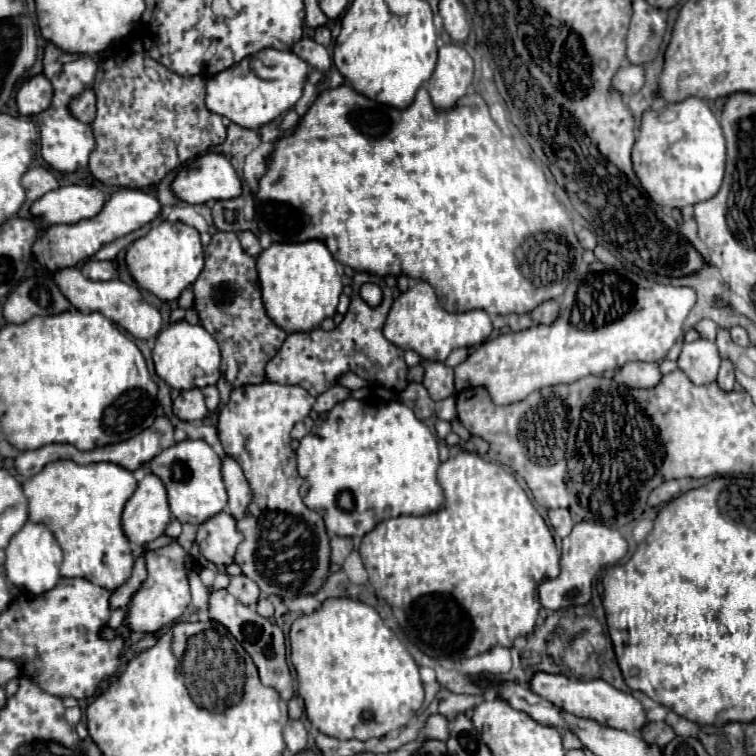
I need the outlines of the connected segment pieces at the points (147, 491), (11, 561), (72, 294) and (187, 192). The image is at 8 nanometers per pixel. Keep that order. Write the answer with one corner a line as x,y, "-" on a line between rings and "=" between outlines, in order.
147,472
123,510
123,530
133,544
147,544
165,534
171,520
163,482
=
31,520
25,522
25,526
11,538
5,552
7,552
5,572
7,572
7,578
17,588
25,588
33,594
43,594
57,584
61,576
59,566
61,566
63,554
55,536
49,532
49,528
45,528
45,524
33,524
=
63,268
57,270
53,274
53,280
57,280
57,286
61,288
61,294
71,302
71,306
79,312
101,312
105,314
109,320
113,320
115,324
123,326
131,336
147,340
147,338
155,338
161,328
163,328
163,320
157,308
149,306
139,290
135,286
129,286
121,280
107,280
107,282
93,282
89,278
85,278
81,274
79,268
=
207,152
195,158
191,164
187,164
183,170
179,170
175,180
171,182
171,190
179,200
187,204
205,204
209,200
237,198
241,194
241,180
227,156
217,152

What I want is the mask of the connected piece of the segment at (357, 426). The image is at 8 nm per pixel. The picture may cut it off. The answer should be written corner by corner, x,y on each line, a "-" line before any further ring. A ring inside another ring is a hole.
353,398
337,402
335,408
319,416
315,428
299,442
297,448
297,468
307,480
305,504
321,514
327,530
337,536
365,536
383,518
395,518
401,514
423,516
435,512
437,504
443,504
443,490
437,486
439,464
437,438
421,420
415,418
413,410
401,402
383,402
377,404
377,410
-
343,490
353,494
353,510
339,508
337,498

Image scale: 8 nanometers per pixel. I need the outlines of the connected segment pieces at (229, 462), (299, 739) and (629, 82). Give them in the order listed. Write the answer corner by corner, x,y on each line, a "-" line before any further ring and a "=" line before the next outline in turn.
223,456
223,478
229,494
229,510
237,520
241,520
247,512
247,506
251,504
253,492
241,466
229,456
=
289,720
287,726
285,726
285,730
283,730
283,738
285,738
287,750
291,754
297,754
307,744
307,730
305,730
305,726
299,720
=
625,64
617,70
617,74
613,76
613,88
617,88
617,92
625,94
635,94
641,90
645,82
645,74
641,66
635,64

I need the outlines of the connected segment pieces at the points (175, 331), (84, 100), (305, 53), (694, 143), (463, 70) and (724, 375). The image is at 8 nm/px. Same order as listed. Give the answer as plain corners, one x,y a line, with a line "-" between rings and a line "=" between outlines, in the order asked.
185,320
169,324
155,342
153,348
153,362
155,372
175,390
189,390
189,388
205,388
209,384
217,384
221,372
221,350
213,336
201,324
189,324
=
85,90
81,96
77,96
73,100
71,112
83,122
93,122
93,118
95,118
95,94
93,94
93,90
=
301,38
295,46
293,46
293,54
297,54
301,60
305,60
309,66
317,68
319,72
327,72
331,66
331,58
325,50
325,46
317,44
311,38
=
695,96
667,104
663,110
647,110
641,118
631,160
635,176
657,204
669,208
697,204
713,198
721,188
725,172
723,130
707,102
=
459,44
439,48
439,60
431,80
425,84
437,108
451,108
473,82
473,58
=
729,360
721,362
721,370
717,376
717,384
723,392
731,392
735,390
735,374
733,374
733,364

